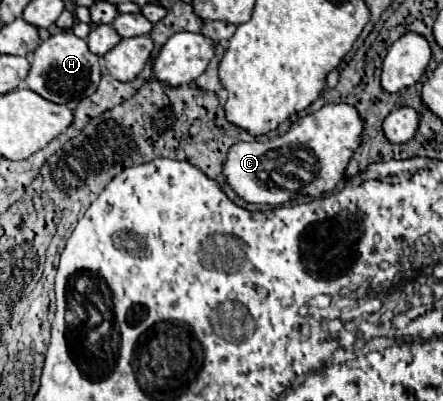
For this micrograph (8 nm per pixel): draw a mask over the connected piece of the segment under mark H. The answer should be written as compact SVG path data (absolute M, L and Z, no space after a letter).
M71 30L57 32L49 36L45 42L41 42L37 50L29 56L29 62L31 62L31 70L25 78L27 88L43 96L45 100L63 104L67 108L75 108L81 100L93 94L101 80L99 56L89 52L87 42L77 38Z

